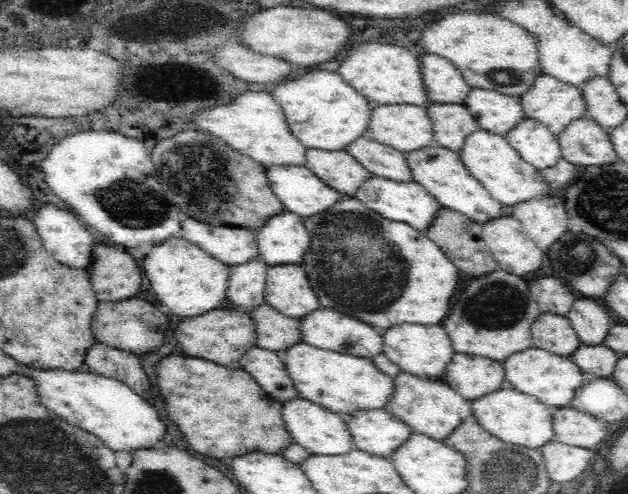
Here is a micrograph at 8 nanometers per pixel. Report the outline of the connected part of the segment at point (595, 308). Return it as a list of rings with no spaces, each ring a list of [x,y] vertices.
[[[576,300],[566,316],[582,345],[602,345],[612,327],[609,313],[592,300]]]

